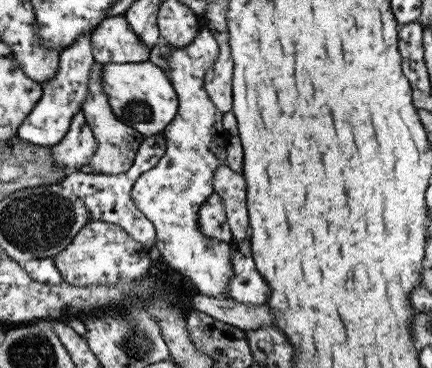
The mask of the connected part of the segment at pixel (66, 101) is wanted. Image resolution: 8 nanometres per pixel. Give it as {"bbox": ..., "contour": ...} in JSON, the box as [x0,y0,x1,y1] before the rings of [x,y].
{"bbox":[17,27,95,146],"contour":[[[94,27],[85,31],[70,47],[61,51],[59,55],[59,70],[46,81],[41,83],[42,97],[32,108],[21,126],[17,137],[25,142],[37,146],[56,145],[69,130],[72,118],[82,111],[83,103],[89,96],[89,73],[95,62],[91,46],[91,35]]]}

